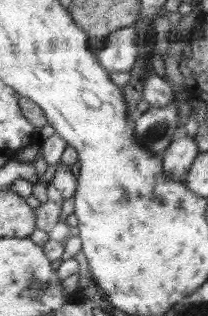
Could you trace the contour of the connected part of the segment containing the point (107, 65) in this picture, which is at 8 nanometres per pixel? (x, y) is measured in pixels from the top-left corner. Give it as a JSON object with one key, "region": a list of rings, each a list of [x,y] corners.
{"region":[[[127,26],[109,34],[109,42],[96,51],[101,66],[109,72],[128,72],[135,65],[138,56],[136,27]]]}

